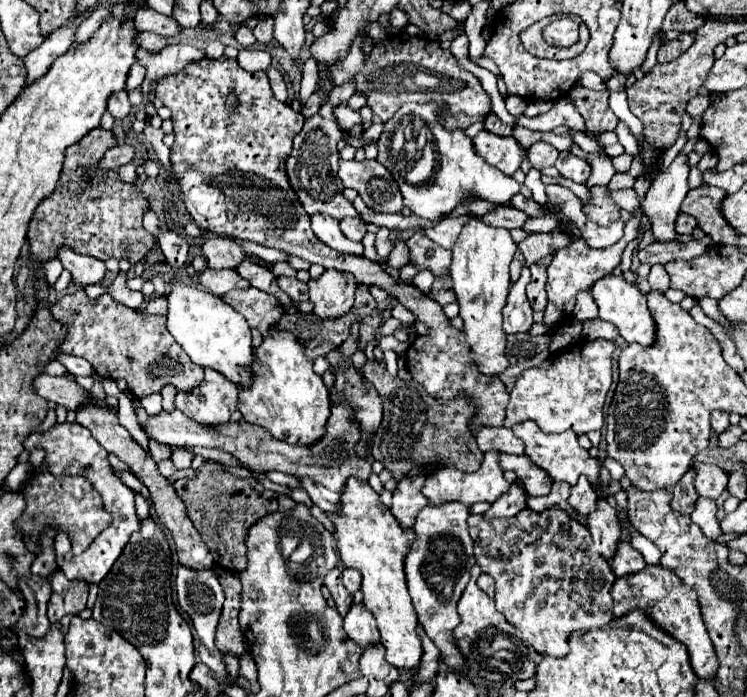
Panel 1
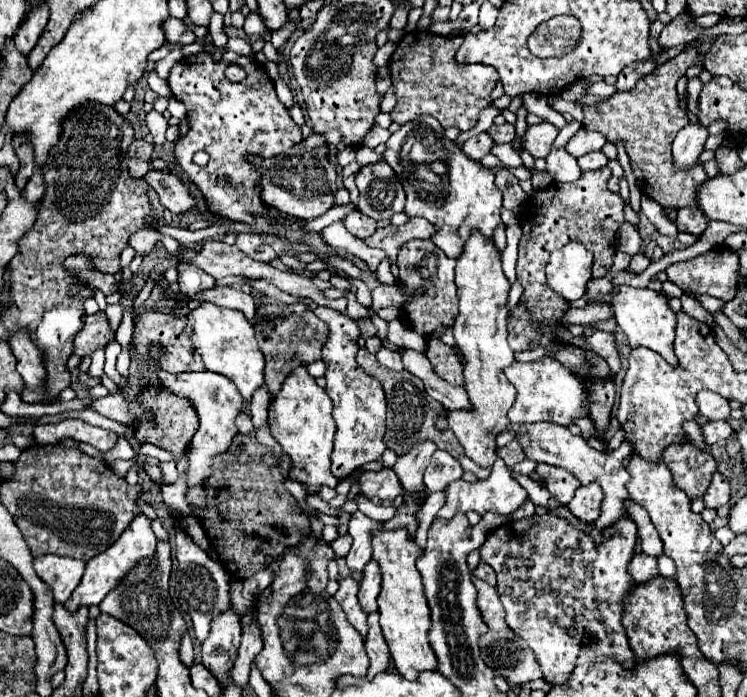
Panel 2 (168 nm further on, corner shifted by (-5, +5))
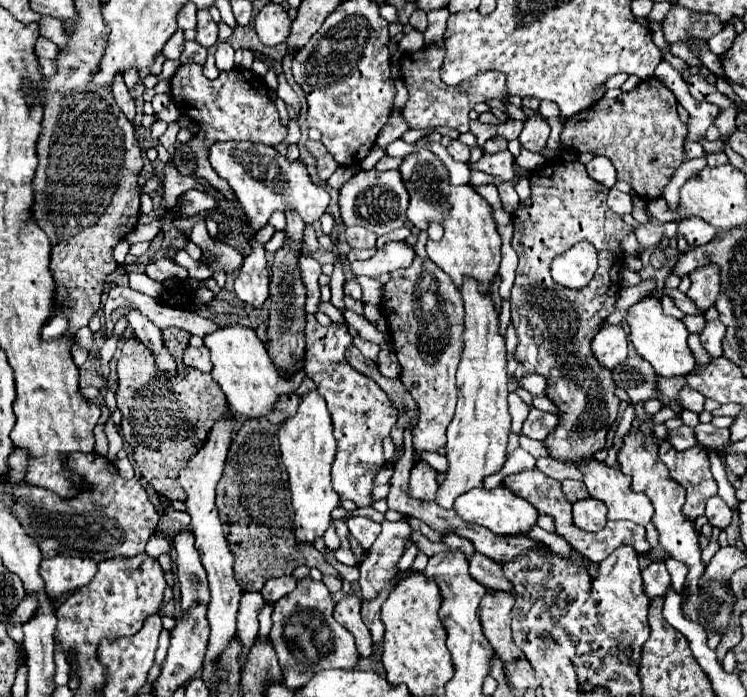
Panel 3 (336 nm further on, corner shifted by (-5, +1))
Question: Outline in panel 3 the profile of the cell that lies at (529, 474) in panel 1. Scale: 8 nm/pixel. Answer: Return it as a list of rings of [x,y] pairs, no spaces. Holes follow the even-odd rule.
[[[565,479],[565,481],[561,483],[561,487],[563,487],[563,495],[567,497],[569,503],[575,503],[575,501],[579,501],[579,499],[587,499],[587,497],[589,497],[589,493],[587,493],[583,481]]]

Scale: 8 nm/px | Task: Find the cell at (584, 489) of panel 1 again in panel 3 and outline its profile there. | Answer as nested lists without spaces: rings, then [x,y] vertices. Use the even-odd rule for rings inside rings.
[[[589,497],[573,503],[573,523],[583,531],[599,531],[605,527],[607,519],[605,503]]]

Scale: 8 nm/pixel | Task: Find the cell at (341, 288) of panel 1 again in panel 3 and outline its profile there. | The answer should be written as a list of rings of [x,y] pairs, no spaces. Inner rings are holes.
[[[307,315],[307,327],[305,327],[305,337],[307,337],[307,353],[305,353],[305,373],[311,377],[317,385],[317,391],[325,397],[327,409],[333,417],[333,427],[335,427],[335,441],[337,441],[337,455],[331,465],[331,477],[333,477],[333,489],[339,493],[341,501],[349,499],[357,503],[359,507],[371,505],[371,491],[373,491],[373,479],[383,467],[383,439],[389,437],[391,429],[395,427],[397,421],[397,411],[393,409],[387,393],[369,377],[361,375],[355,371],[347,359],[345,351],[353,345],[353,337],[347,329],[345,323],[331,323],[329,327],[321,327],[313,315]]]

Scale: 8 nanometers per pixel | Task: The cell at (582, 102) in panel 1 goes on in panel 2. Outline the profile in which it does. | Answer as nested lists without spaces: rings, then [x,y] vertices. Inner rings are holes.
[[[695,47],[685,49],[665,65],[653,69],[649,75],[637,81],[635,89],[625,91],[625,93],[615,93],[609,97],[609,101],[593,105],[593,107],[583,107],[583,127],[591,131],[599,131],[607,143],[625,143],[625,151],[631,161],[633,175],[637,179],[637,187],[641,193],[651,197],[663,207],[697,207],[695,203],[695,189],[701,185],[707,177],[703,171],[703,165],[697,165],[693,169],[687,169],[681,173],[679,169],[673,169],[673,157],[669,153],[669,145],[673,143],[673,137],[679,133],[681,127],[689,123],[685,109],[679,105],[675,85],[679,77],[685,75],[685,71],[691,65],[701,65],[703,55],[697,55]]]

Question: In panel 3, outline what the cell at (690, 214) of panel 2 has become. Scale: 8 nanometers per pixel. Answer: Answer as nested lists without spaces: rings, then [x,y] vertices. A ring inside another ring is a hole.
[[[685,217],[677,225],[679,225],[679,229],[677,229],[679,235],[685,237],[685,241],[695,247],[709,243],[713,239],[713,235],[717,233],[707,221],[703,221],[699,217]]]

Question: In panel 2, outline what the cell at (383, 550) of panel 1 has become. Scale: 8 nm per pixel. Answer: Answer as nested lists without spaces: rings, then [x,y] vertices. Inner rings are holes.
[[[379,527],[373,533],[373,557],[379,561],[383,575],[379,593],[379,623],[397,673],[411,681],[415,681],[421,671],[437,671],[437,657],[429,645],[429,605],[425,601],[421,575],[415,567],[415,561],[421,557],[421,553],[423,551],[415,545],[405,529],[385,531]]]

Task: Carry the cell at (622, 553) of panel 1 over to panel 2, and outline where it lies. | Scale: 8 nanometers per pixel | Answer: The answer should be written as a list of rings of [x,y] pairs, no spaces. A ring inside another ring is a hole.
[[[637,553],[637,555],[631,559],[631,563],[629,563],[629,573],[631,573],[631,577],[635,579],[635,583],[651,581],[653,577],[659,575],[657,559],[651,557],[651,555],[645,555],[645,553]]]

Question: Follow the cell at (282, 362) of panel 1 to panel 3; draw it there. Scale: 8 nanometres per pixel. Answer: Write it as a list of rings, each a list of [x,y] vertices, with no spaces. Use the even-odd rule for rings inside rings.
[[[309,391],[307,395],[303,395],[297,413],[281,423],[281,427],[277,431],[277,439],[279,439],[285,469],[289,473],[289,489],[291,489],[291,499],[293,499],[293,509],[295,509],[295,535],[297,535],[297,541],[301,541],[301,543],[311,541],[313,543],[315,537],[323,535],[325,529],[329,527],[331,511],[339,503],[339,495],[331,487],[331,473],[329,473],[333,457],[335,457],[335,439],[333,439],[333,423],[331,423],[325,399],[317,391]]]

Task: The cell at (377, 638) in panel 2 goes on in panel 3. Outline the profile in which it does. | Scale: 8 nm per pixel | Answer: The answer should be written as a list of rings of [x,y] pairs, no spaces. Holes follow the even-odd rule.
[[[383,589],[381,597],[377,597],[373,601],[363,601],[363,607],[361,607],[363,621],[369,627],[375,643],[381,643],[381,639],[383,639],[383,623],[379,619],[379,613],[381,613],[381,605],[385,603],[387,595],[389,595],[389,589]]]

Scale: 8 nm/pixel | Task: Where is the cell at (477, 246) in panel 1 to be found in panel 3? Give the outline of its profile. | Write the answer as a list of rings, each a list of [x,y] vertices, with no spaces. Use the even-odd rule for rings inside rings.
[[[465,277],[461,285],[465,301],[465,329],[463,329],[463,353],[457,367],[457,411],[447,427],[447,481],[439,487],[435,501],[451,509],[455,497],[481,487],[483,479],[497,473],[505,463],[507,437],[511,433],[511,415],[507,403],[507,351],[499,333],[499,313],[493,295],[479,291],[479,281]]]

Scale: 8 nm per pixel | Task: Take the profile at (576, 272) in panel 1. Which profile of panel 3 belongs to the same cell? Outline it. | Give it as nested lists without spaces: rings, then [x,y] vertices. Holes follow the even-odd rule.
[[[581,241],[553,259],[551,277],[555,283],[563,287],[581,289],[585,283],[593,279],[595,269],[597,269],[595,247],[587,241]]]

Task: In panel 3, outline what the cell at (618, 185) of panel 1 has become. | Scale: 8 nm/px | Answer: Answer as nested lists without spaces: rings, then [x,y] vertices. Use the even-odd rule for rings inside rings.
[[[615,187],[609,189],[607,203],[609,203],[609,207],[611,207],[615,213],[619,213],[619,215],[623,215],[623,213],[631,213],[631,211],[633,211],[631,195],[627,195],[627,193],[623,193],[623,191],[615,189]]]

